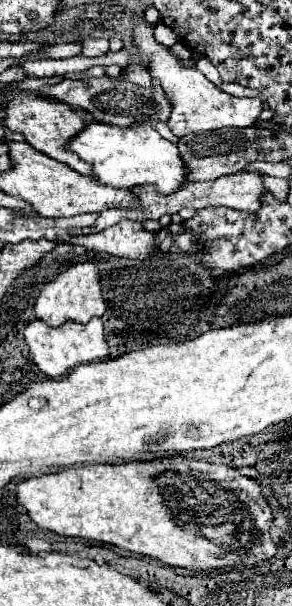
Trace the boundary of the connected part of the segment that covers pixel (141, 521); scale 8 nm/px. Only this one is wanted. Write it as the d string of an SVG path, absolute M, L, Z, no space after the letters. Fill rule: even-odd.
M166 456L148 462L72 466L54 474L22 480L16 486L16 498L42 528L62 536L114 544L128 552L152 556L168 566L206 572L226 566L250 566L256 560L268 560L276 554L276 542L270 536L270 508L258 484L252 482L252 478L236 474L232 466L208 464L184 456Z

